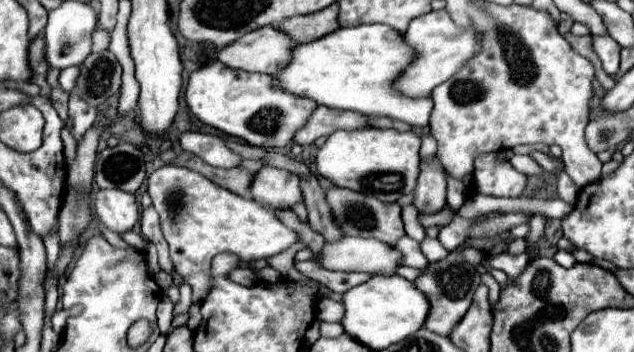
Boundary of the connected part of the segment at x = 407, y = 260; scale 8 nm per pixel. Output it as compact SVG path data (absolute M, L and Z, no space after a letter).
M403 236L401 240L397 240L395 250L401 252L401 264L403 266L411 266L411 268L425 268L429 264L429 260L423 256L423 252L419 250L419 242L411 240L409 236Z

